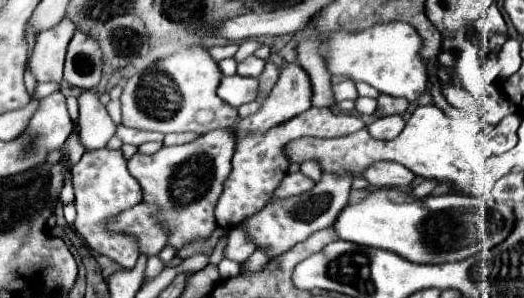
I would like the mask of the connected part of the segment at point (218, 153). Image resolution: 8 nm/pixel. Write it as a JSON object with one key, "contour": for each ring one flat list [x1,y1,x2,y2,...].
{"contour":[[228,127,200,135,186,145,162,147,154,155,136,153,128,159,128,171,142,187,142,201,156,205,158,209,156,217,162,229,166,229,168,245,181,249,196,239,208,239,218,229,214,207,222,195,222,185,230,175,234,147,236,139,232,127]]}

